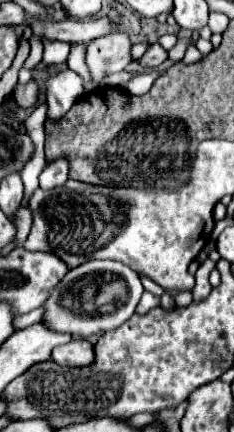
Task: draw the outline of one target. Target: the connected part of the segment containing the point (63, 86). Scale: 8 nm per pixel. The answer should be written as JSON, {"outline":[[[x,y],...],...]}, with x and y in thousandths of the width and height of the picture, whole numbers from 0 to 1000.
{"outline":[[[278,160],[269,169],[218,178],[192,201],[201,275],[209,280],[261,275],[346,220],[355,220],[355,183],[321,164]]]}

